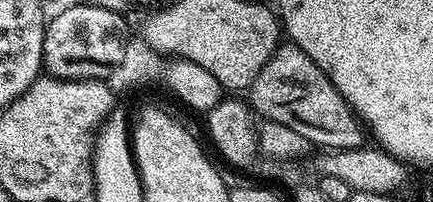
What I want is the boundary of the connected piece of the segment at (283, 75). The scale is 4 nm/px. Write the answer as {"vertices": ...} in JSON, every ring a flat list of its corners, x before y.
{"vertices":[[280,45,269,60,269,64,257,76,257,80,253,80,249,88,250,94,249,105,260,119,276,121,285,124,288,128,293,128,293,131,303,136,312,147,323,146,319,148,327,150,352,150,364,145,363,128,365,132,365,126,359,114,352,109,345,100,345,96,337,90,333,80,325,76,325,72,321,72,321,68,317,68,317,64,313,64,313,60,309,60,309,56,305,56,305,52,301,52,301,48,297,45]]}

